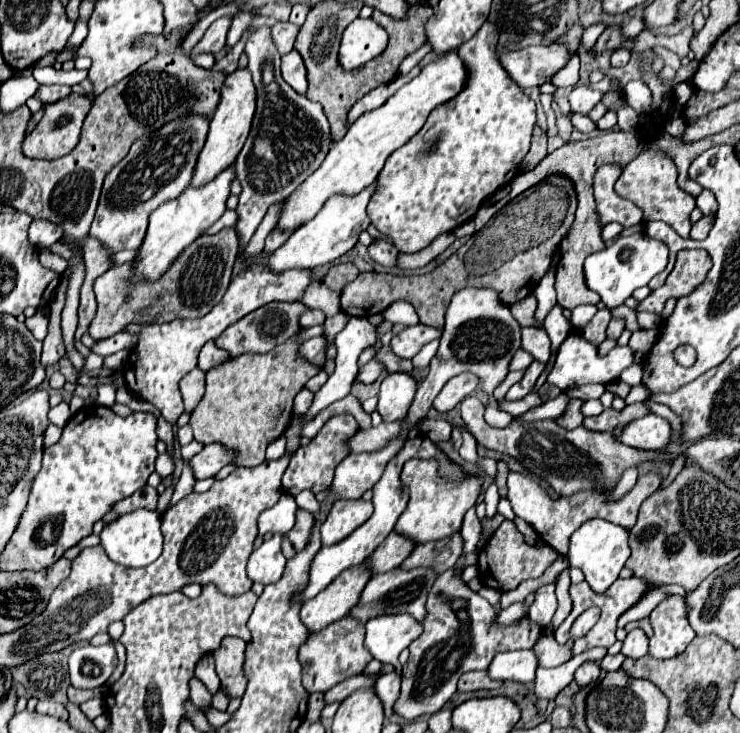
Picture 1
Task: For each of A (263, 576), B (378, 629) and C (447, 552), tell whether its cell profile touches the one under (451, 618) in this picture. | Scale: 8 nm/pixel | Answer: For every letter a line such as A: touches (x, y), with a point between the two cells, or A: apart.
A: apart
B: touches (418, 636)
C: touches (445, 570)

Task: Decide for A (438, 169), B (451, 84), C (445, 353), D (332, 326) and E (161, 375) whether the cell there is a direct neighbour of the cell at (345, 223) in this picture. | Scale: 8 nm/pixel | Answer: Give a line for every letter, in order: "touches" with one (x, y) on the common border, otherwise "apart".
A: touches (367, 204)
B: touches (327, 200)
C: apart
D: apart
E: touches (286, 270)

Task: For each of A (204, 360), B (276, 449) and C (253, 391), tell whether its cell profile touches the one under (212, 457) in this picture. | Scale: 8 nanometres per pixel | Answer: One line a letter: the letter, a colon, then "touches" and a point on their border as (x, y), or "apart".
A: apart
B: apart
C: touches (225, 446)

